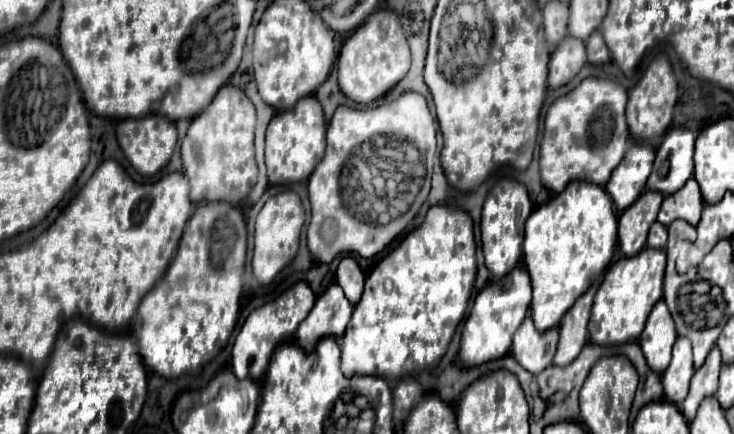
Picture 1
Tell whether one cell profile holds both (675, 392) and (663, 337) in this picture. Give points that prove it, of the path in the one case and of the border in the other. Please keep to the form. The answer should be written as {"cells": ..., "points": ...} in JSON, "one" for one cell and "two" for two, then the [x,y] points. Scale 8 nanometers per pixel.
{"cells":"two","points":[[660,376],[666,371],[667,365],[670,365],[673,347],[678,336]]}

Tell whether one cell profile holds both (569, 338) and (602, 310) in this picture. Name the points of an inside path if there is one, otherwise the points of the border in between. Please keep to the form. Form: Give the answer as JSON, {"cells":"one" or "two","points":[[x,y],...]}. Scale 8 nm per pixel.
{"cells":"two","points":[[590,342],[588,324],[590,321],[593,299],[595,293],[597,292],[599,281]]}

